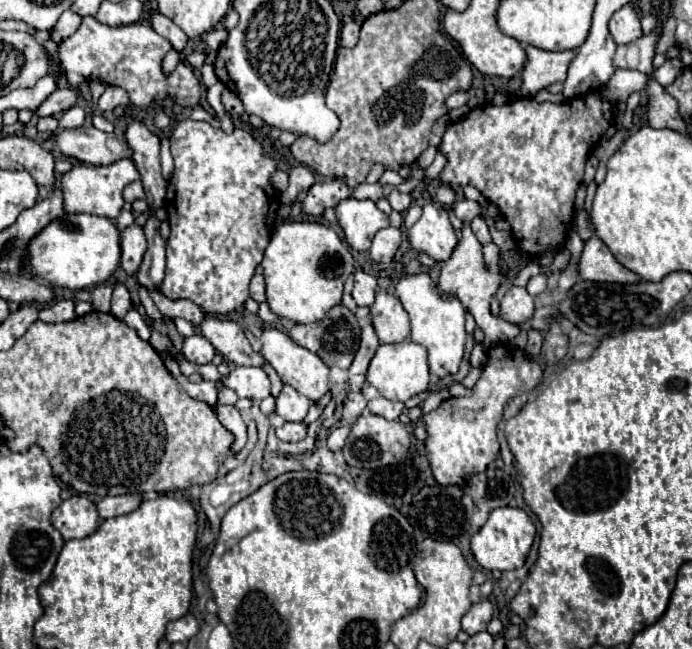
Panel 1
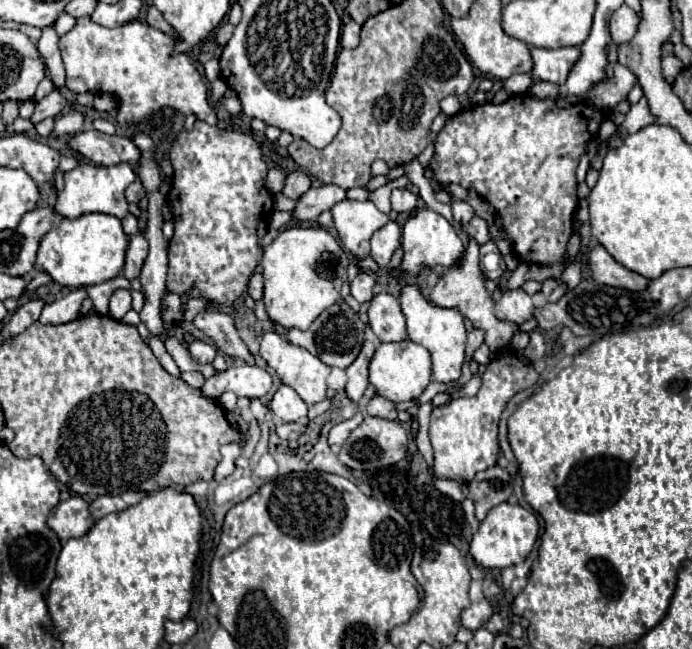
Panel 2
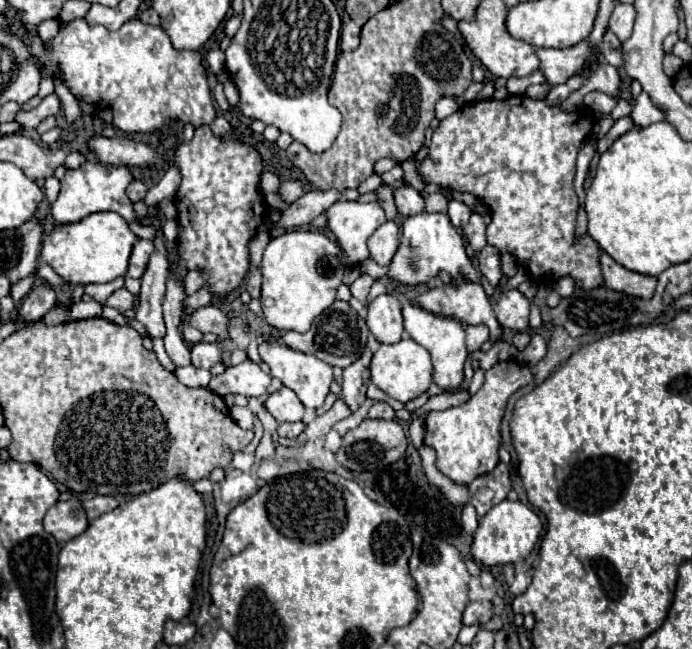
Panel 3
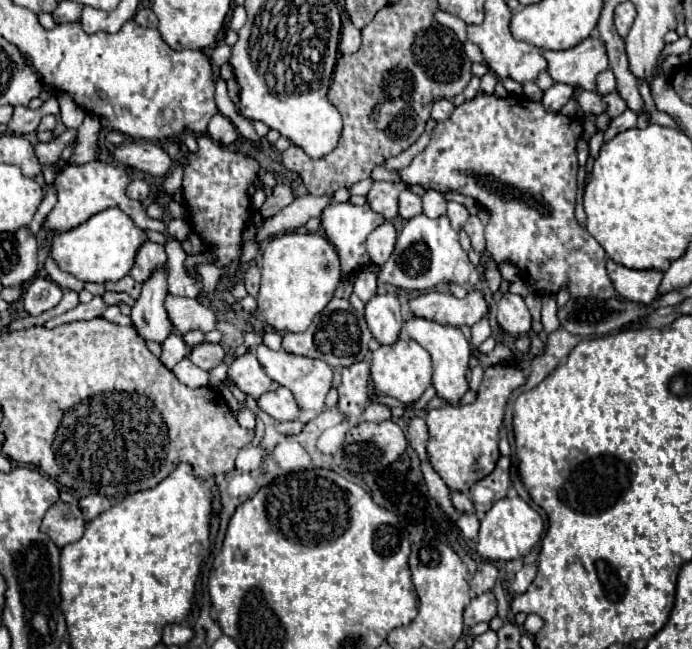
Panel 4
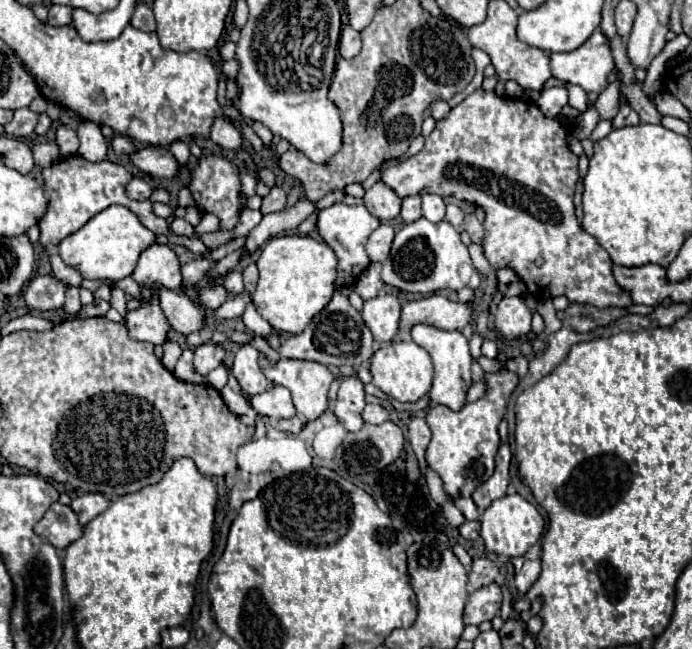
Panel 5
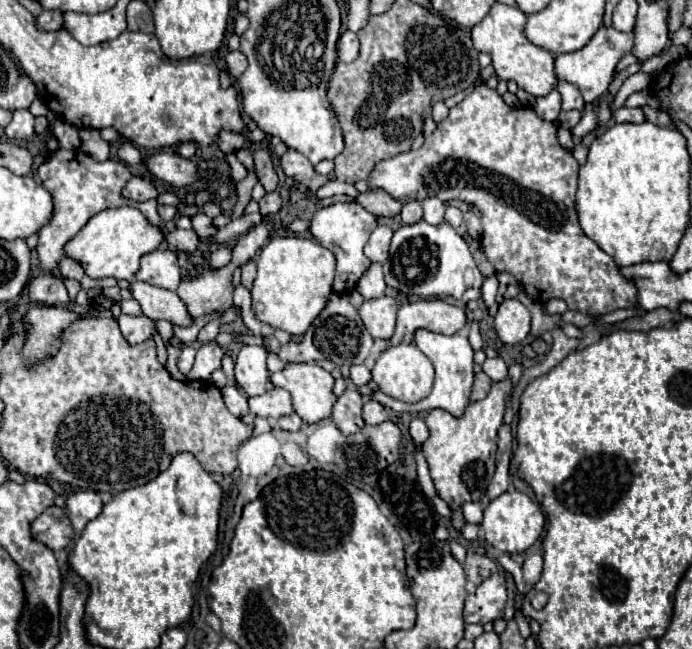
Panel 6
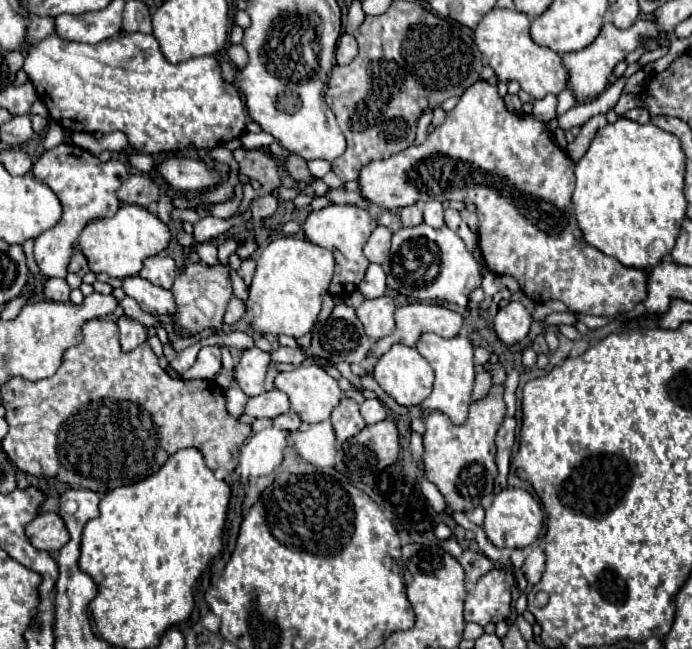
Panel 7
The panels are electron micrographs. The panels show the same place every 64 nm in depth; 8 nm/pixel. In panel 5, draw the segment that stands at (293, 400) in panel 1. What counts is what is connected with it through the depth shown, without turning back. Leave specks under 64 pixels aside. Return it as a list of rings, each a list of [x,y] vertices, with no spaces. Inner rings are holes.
[[[274,386],[272,390],[264,394],[256,394],[250,398],[250,406],[260,414],[268,418],[292,418],[296,414],[296,408],[292,404],[290,390],[284,386]]]

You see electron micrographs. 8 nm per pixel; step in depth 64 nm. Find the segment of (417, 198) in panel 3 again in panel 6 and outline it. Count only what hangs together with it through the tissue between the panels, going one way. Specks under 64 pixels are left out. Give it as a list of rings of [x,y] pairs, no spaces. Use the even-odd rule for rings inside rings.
[[[412,200],[412,202],[406,202],[402,206],[402,212],[400,212],[400,218],[404,224],[416,224],[422,220],[422,204],[418,200]]]

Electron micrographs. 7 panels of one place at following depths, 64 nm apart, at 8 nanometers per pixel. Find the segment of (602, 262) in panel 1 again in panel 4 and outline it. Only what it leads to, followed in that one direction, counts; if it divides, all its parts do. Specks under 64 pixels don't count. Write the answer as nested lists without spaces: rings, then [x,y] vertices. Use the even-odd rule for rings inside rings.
[[[608,260],[606,268],[608,268],[608,276],[614,282],[616,292],[622,298],[636,302],[636,304],[650,304],[660,296],[658,286],[662,282],[664,272],[660,272],[660,270],[632,270],[632,268],[624,268],[612,260]]]

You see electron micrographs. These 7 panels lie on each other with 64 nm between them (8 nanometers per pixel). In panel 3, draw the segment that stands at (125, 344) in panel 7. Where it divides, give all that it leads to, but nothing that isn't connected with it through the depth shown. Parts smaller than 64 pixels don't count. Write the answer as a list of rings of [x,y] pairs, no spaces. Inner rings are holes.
[[[158,232],[154,246],[156,246],[156,252],[152,254],[148,268],[142,276],[140,304],[134,312],[136,312],[136,320],[146,328],[150,338],[164,338],[166,324],[164,324],[164,316],[162,316],[162,304],[164,304],[164,296],[166,296],[168,256],[166,256],[162,232]]]

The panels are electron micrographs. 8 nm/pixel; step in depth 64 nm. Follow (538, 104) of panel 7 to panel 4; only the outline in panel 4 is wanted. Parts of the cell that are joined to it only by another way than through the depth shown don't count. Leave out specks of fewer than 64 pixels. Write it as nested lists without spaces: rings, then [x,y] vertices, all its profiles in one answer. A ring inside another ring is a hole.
[[[554,84],[550,90],[544,92],[542,106],[548,112],[558,112],[570,98],[572,98],[572,86],[568,86],[568,84]]]

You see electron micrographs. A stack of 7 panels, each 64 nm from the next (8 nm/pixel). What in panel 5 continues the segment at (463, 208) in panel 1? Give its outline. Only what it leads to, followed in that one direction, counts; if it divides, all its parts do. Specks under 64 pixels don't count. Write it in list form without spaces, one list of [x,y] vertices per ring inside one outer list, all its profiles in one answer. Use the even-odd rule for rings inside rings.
[[[450,204],[450,206],[446,208],[446,220],[448,220],[454,228],[458,228],[458,226],[462,224],[462,220],[464,220],[464,212],[462,212],[458,206]]]

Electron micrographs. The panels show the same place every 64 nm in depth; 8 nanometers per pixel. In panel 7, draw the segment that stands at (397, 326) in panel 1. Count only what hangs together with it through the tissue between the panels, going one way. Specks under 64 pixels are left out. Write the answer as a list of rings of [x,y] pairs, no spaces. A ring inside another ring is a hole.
[[[380,296],[380,298],[374,298],[374,300],[364,300],[360,308],[356,308],[356,316],[358,320],[364,324],[364,330],[368,334],[368,338],[372,340],[378,340],[378,338],[384,338],[384,336],[390,336],[394,332],[394,300],[390,296]]]

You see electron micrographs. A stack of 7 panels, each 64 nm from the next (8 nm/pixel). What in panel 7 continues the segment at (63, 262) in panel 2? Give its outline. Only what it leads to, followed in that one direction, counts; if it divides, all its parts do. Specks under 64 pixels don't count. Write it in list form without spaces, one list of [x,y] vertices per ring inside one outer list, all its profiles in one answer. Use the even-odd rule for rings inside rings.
[[[122,204],[112,218],[90,222],[78,238],[78,250],[88,258],[92,272],[106,272],[116,278],[136,276],[142,270],[142,262],[168,248],[172,240],[170,228],[148,208]]]

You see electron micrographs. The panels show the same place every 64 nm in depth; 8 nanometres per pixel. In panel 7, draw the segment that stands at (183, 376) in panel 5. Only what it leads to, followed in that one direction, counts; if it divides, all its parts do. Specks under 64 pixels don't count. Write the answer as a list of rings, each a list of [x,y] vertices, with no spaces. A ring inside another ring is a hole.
[[[160,326],[160,341],[162,342],[165,357],[168,362],[170,362],[170,366],[172,366],[178,374],[186,372],[186,370],[194,364],[196,354],[198,354],[198,350],[200,350],[200,344],[194,344],[194,346],[188,346],[188,348],[176,352],[170,345],[170,342],[168,342],[167,332],[162,326]]]

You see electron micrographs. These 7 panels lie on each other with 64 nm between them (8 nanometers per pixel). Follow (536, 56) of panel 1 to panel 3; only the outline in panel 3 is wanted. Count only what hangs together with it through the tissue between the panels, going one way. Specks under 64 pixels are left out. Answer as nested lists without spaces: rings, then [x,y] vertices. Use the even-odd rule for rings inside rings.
[[[588,40],[564,50],[538,48],[536,54],[542,62],[540,70],[546,74],[548,82],[552,86],[564,84],[568,78],[572,78],[572,74],[580,74],[580,70],[588,66]]]

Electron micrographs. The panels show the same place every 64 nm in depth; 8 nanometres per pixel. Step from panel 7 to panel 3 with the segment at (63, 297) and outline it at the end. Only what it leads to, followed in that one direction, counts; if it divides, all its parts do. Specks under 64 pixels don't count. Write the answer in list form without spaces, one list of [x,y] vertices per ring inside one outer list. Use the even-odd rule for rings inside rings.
[[[34,284],[22,302],[18,320],[38,320],[56,304],[58,304],[58,298],[50,284]]]

